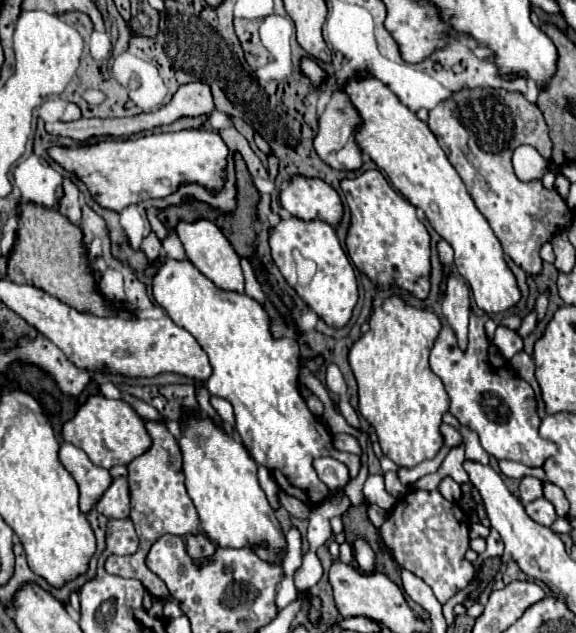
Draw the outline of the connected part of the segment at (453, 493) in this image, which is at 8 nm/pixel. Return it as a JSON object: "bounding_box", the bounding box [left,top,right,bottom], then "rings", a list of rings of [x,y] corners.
{"bounding_box":[438,476,462,502],"rings":[[[446,476],[446,478],[440,480],[440,484],[438,484],[438,492],[440,492],[444,498],[448,498],[450,502],[458,502],[460,496],[462,496],[458,482],[454,482],[450,476]]]}

